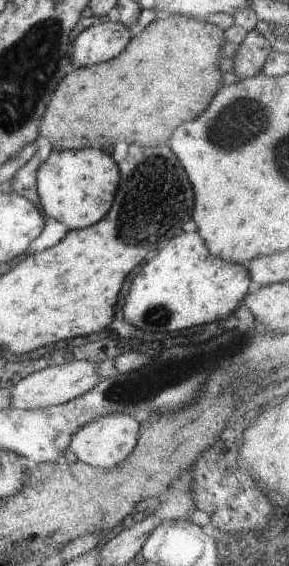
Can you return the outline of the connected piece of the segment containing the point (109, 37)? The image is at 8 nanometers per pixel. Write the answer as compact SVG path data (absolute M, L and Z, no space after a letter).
M108 19L85 29L71 43L74 68L88 67L116 58L131 42L131 29Z

